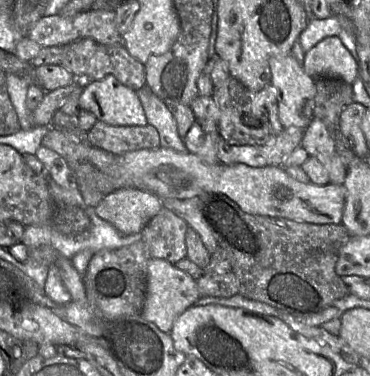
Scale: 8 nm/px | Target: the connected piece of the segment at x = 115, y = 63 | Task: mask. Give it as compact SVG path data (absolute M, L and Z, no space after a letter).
M98 44L90 59L85 79L100 80L109 74L135 91L146 85L144 64L134 58L123 44Z

